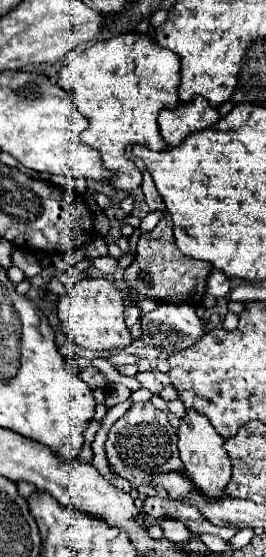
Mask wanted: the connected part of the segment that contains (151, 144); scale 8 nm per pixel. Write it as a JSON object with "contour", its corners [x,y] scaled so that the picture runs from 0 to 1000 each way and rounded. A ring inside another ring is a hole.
{"contour":[[[470,59],[440,63],[395,77],[357,77],[335,88],[320,88],[297,102],[244,110],[229,131],[222,131],[222,153],[252,160],[274,171],[274,185],[297,196],[312,210],[327,210],[335,228],[297,242],[320,260],[342,260],[365,268],[387,282],[387,296],[425,307],[425,318],[410,321],[410,332],[425,339],[492,346],[515,336],[530,336],[530,307],[515,296],[470,278],[470,268],[500,257],[545,260],[568,271],[620,271],[628,260],[598,239],[598,199],[613,196],[658,196],[673,185],[665,153],[673,153],[673,102],[650,92],[628,92],[620,84],[598,84],[560,63],[515,63],[515,59]]]}

